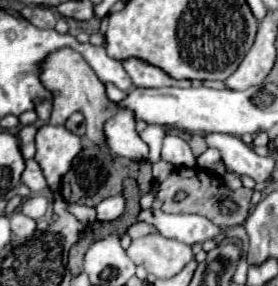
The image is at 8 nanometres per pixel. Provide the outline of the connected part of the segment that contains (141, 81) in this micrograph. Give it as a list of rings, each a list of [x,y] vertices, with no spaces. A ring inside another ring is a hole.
[[[126,59],[124,69],[132,77],[132,83],[136,87],[190,87],[192,81],[174,81],[168,73],[164,73],[160,67],[154,67],[142,59]]]

